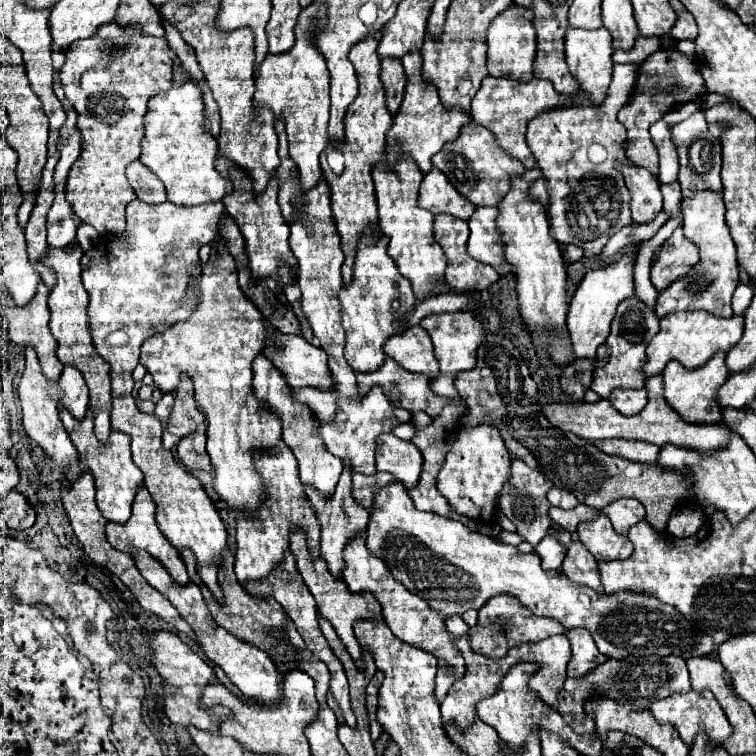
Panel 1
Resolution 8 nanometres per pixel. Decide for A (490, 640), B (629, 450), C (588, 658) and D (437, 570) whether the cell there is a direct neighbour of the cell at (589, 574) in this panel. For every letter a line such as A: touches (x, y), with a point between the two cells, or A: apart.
A: apart
B: apart
C: apart
D: touches (583, 585)

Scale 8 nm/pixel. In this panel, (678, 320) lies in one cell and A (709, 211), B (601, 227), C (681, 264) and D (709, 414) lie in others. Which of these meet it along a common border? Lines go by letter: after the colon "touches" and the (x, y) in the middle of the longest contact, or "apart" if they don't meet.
A: touches (699, 309)
B: apart
C: apart
D: touches (693, 369)

